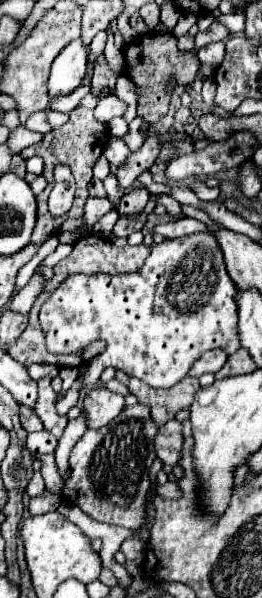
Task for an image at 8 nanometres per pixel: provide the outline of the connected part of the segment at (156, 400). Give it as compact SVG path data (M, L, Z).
M117 371L117 381L127 385L129 391L139 399L139 403L151 407L151 415L157 425L165 425L167 421L175 419L177 411L193 403L193 397L199 389L199 379L193 377L185 377L185 387L171 387L171 389L149 387L147 383L141 383L141 379L125 375L123 371Z

